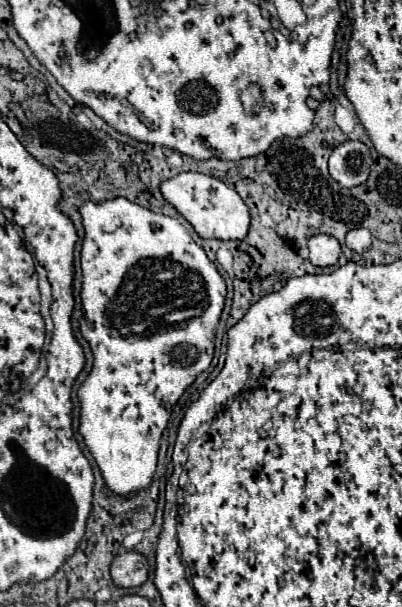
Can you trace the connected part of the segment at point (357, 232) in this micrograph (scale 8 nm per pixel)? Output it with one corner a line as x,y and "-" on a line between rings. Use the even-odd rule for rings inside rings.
354,228
346,234
346,246
354,252
364,252
366,248
370,248
372,244
372,236
366,228

